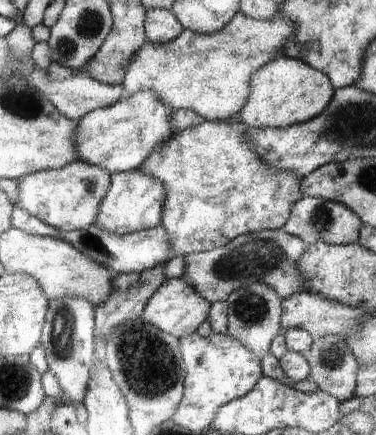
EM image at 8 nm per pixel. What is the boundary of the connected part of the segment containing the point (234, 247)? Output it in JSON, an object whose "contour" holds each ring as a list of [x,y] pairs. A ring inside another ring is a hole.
{"contour":[[[283,228],[241,235],[233,238],[228,245],[185,256],[186,266],[183,277],[211,304],[216,301],[226,301],[230,293],[260,282],[272,287],[284,300],[307,290],[306,277],[300,267],[306,246],[303,239]]]}

